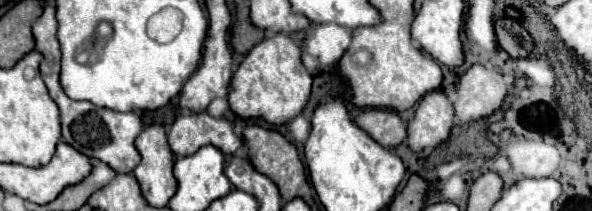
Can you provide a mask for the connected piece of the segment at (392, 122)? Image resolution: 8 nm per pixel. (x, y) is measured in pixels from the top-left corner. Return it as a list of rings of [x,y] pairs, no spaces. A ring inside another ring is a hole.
[[[363,109],[355,117],[355,123],[361,129],[367,129],[367,133],[371,133],[371,137],[375,137],[375,141],[379,141],[379,145],[387,149],[397,147],[407,137],[405,123],[393,109]]]

